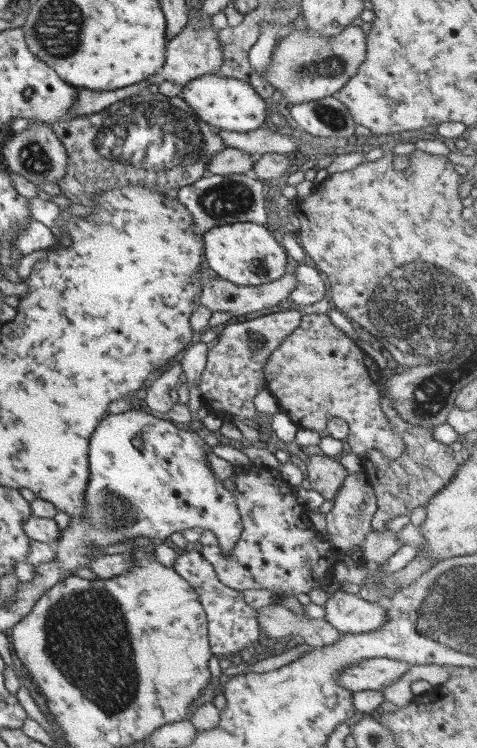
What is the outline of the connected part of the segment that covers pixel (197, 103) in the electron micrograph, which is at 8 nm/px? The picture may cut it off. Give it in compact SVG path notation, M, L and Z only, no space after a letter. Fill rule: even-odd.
M217 73L193 78L182 88L179 97L197 114L199 120L214 130L247 133L265 126L269 113L265 109L263 99L255 94L255 90L249 84Z

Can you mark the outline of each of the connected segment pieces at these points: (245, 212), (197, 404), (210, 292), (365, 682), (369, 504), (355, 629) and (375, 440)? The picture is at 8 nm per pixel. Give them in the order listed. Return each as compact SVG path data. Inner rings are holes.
M207 174L204 175L203 178L200 178L199 180L196 180L195 182L192 182L190 185L185 185L182 187L179 187L179 192L177 192L177 201L185 207L185 210L187 210L187 213L191 215L192 218L192 228L195 228L194 233L198 234L198 236L201 236L202 241L202 235L207 232L210 228L213 228L214 226L223 226L224 224L233 224L234 222L253 222L258 225L263 225L265 222L269 222L269 218L266 216L266 207L265 204L267 203L267 194L264 190L264 187L261 183L261 180L255 178L251 174L245 175L245 174L225 174L223 176L219 174L211 175Z
M195 342L187 346L178 357L189 390L189 399L185 405L188 406L192 420L195 419L197 410L202 406L198 382L201 371L204 369L206 363L206 351L205 343Z
M293 271L257 286L237 286L223 279L209 279L201 289L200 303L211 312L230 312L234 318L279 304L290 295L295 285Z
M366 658L344 666L337 675L337 686L353 693L365 690L381 691L397 683L410 664L400 660Z
M363 471L349 473L332 498L332 507L325 513L326 534L331 547L345 555L359 545L372 530L370 520L376 511L376 498L372 486L366 481Z
M334 591L322 607L324 620L341 635L369 632L387 622L382 604L367 603L357 594Z
M302 313L300 323L270 354L262 371L265 388L276 400L279 412L285 414L298 427L320 431L326 427L326 422L331 417L342 418L348 424L346 440L351 453L362 456L367 450L375 449L390 459L402 454L404 442L398 432L394 432L394 428L381 410L379 367L367 353L337 329L325 313Z

